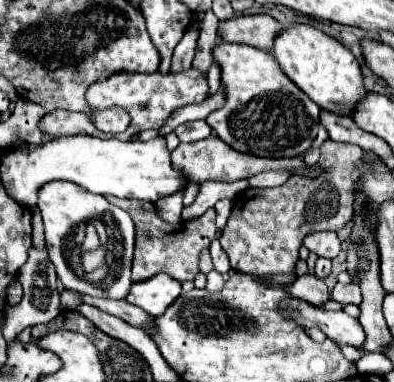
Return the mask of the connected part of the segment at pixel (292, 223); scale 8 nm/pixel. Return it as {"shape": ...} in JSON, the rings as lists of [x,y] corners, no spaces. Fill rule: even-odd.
{"shape":[[[326,139],[322,143],[320,165],[324,173],[316,179],[290,177],[284,185],[274,189],[246,189],[234,199],[232,215],[222,233],[222,249],[230,257],[234,271],[252,275],[290,273],[294,275],[294,263],[298,261],[298,249],[302,239],[314,231],[340,231],[354,211],[354,167],[364,157],[358,145],[336,143]]]}

